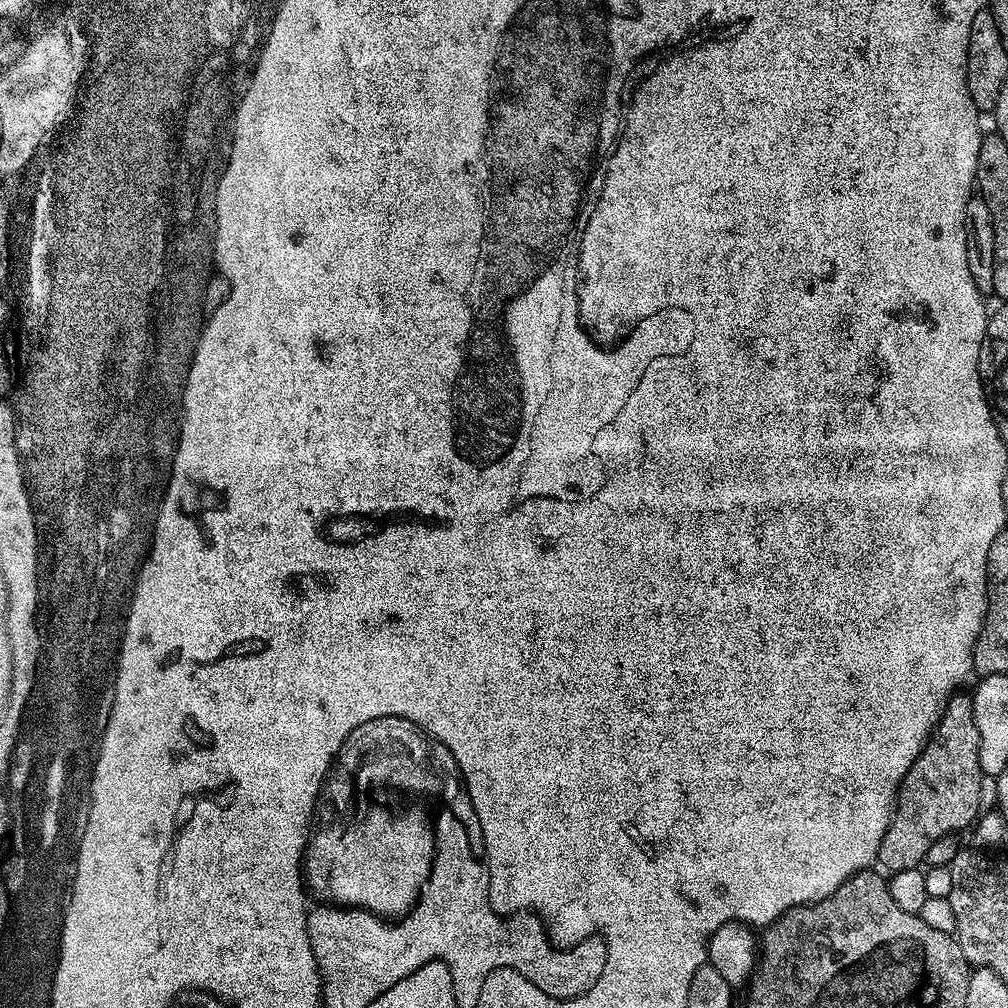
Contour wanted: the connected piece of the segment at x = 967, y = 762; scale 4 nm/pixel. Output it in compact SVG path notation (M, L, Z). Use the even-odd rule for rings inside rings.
M953 694L940 715L935 730L924 749L914 758L910 770L896 792L892 821L882 834L878 864L889 873L910 870L924 864L924 855L934 842L951 837L952 832L971 829L981 815L980 795L984 792L986 777L978 762L978 722L971 695Z

